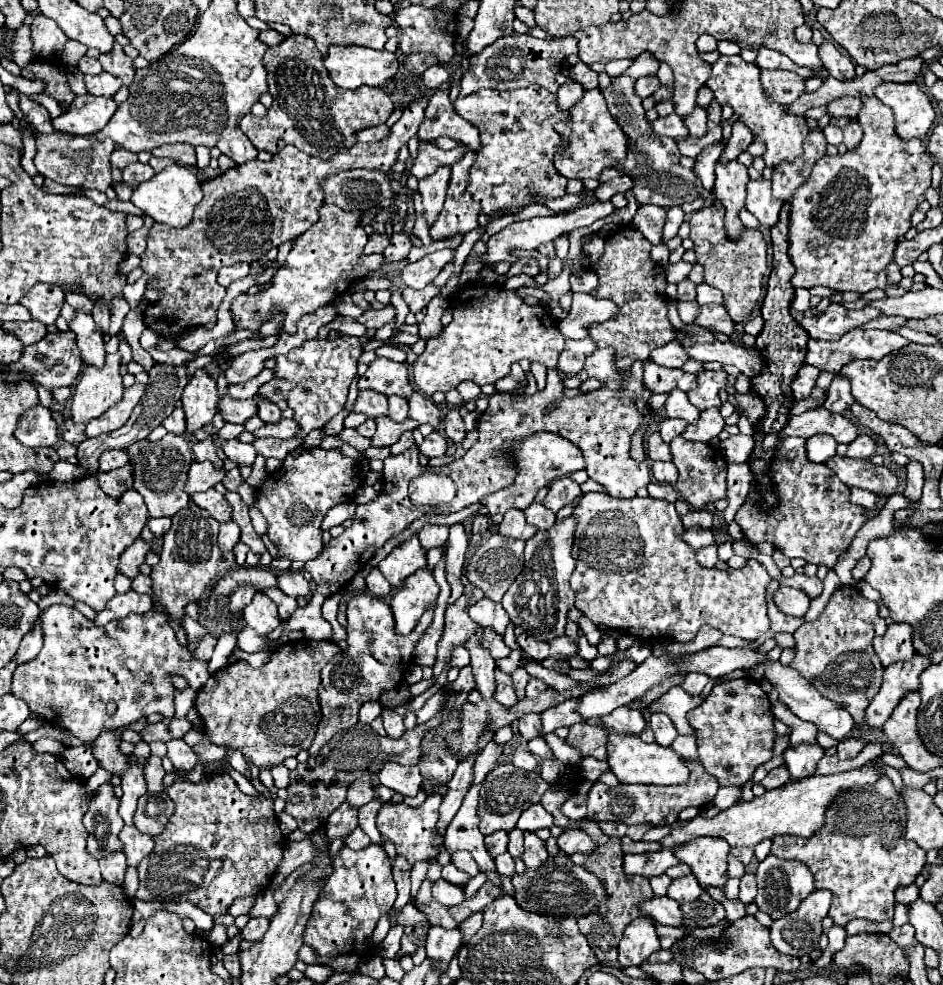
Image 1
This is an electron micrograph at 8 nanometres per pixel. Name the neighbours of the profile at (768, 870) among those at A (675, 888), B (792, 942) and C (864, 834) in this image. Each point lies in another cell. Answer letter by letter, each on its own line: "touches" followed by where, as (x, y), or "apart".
A: apart
B: touches (796, 907)
C: touches (801, 863)

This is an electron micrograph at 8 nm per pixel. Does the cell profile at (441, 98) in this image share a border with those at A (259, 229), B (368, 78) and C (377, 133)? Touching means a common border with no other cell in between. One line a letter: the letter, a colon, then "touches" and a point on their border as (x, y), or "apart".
A: touches (424, 113)
B: apart
C: apart

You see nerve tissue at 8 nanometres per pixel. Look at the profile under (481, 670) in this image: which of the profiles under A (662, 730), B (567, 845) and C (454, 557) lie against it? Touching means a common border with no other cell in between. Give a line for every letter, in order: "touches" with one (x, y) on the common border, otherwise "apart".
A: apart
B: apart
C: apart

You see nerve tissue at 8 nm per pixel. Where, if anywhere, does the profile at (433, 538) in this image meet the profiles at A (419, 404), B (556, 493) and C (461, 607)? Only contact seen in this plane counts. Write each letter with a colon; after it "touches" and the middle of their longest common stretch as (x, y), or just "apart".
A: apart
B: apart
C: apart

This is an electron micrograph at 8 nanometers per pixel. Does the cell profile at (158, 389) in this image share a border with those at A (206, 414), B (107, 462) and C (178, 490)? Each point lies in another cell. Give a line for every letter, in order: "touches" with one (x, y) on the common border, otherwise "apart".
A: touches (184, 389)
B: touches (111, 448)
C: touches (135, 442)

